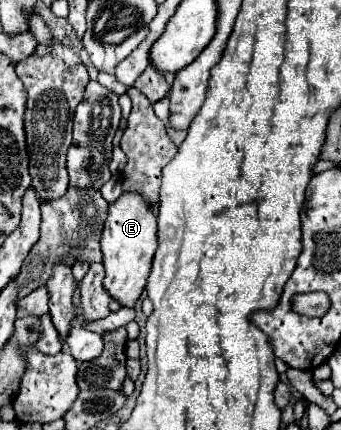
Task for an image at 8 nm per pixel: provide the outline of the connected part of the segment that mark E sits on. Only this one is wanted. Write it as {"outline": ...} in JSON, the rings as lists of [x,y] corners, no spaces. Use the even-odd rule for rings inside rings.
{"outline":[[[121,194],[113,204],[109,204],[109,216],[101,236],[103,266],[107,272],[103,278],[103,288],[123,308],[135,308],[151,272],[151,262],[157,248],[157,216],[149,210],[149,206],[145,206],[145,200],[139,194]]]}

